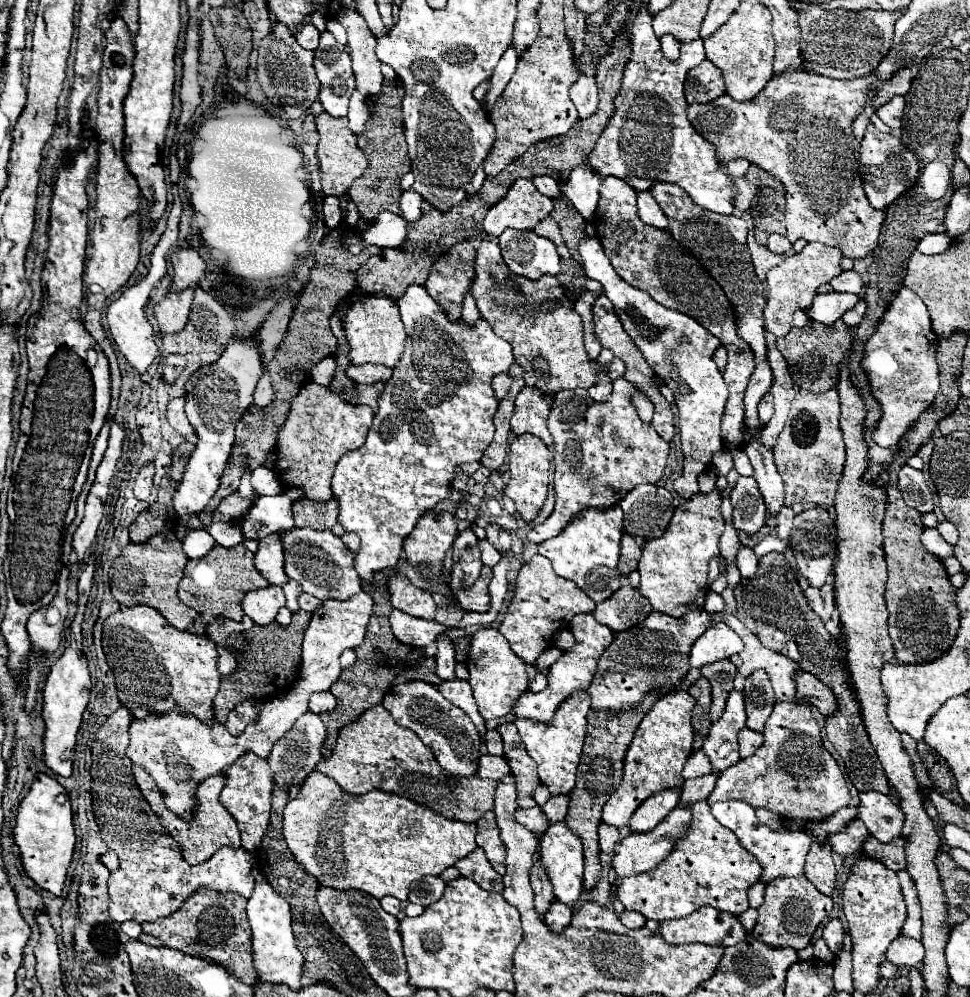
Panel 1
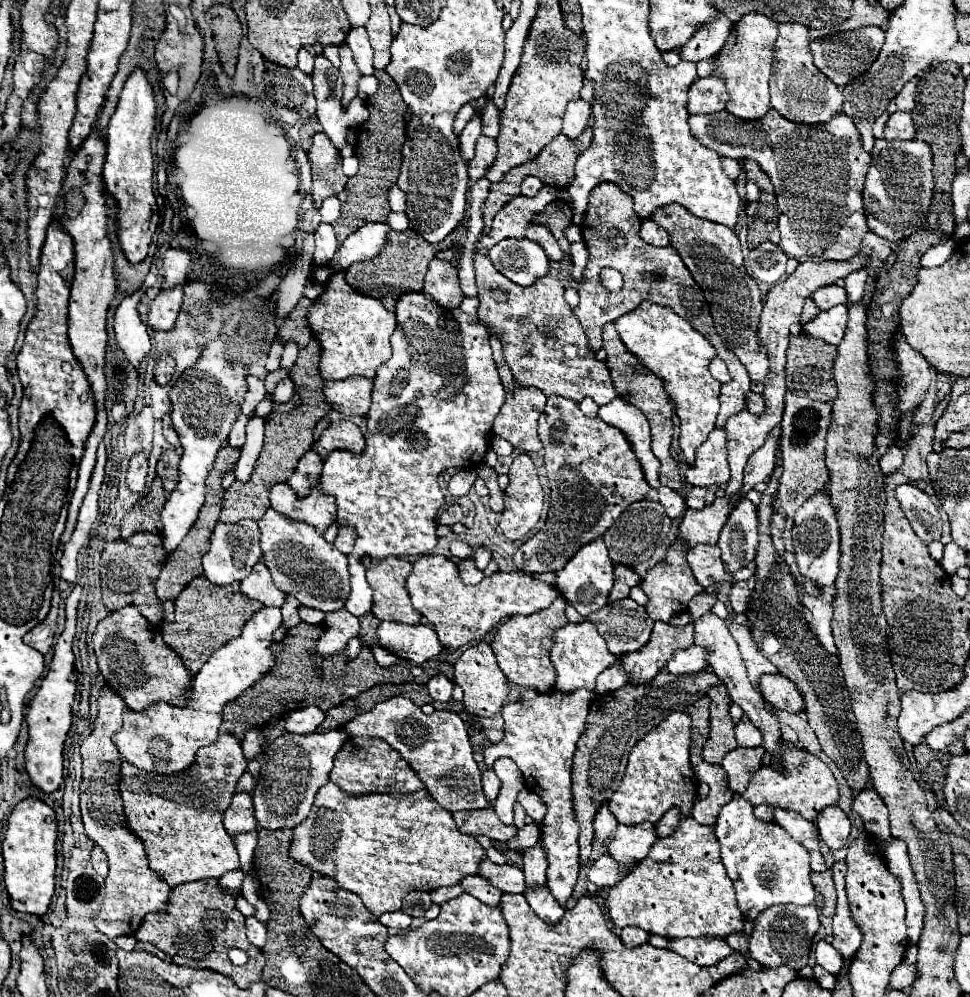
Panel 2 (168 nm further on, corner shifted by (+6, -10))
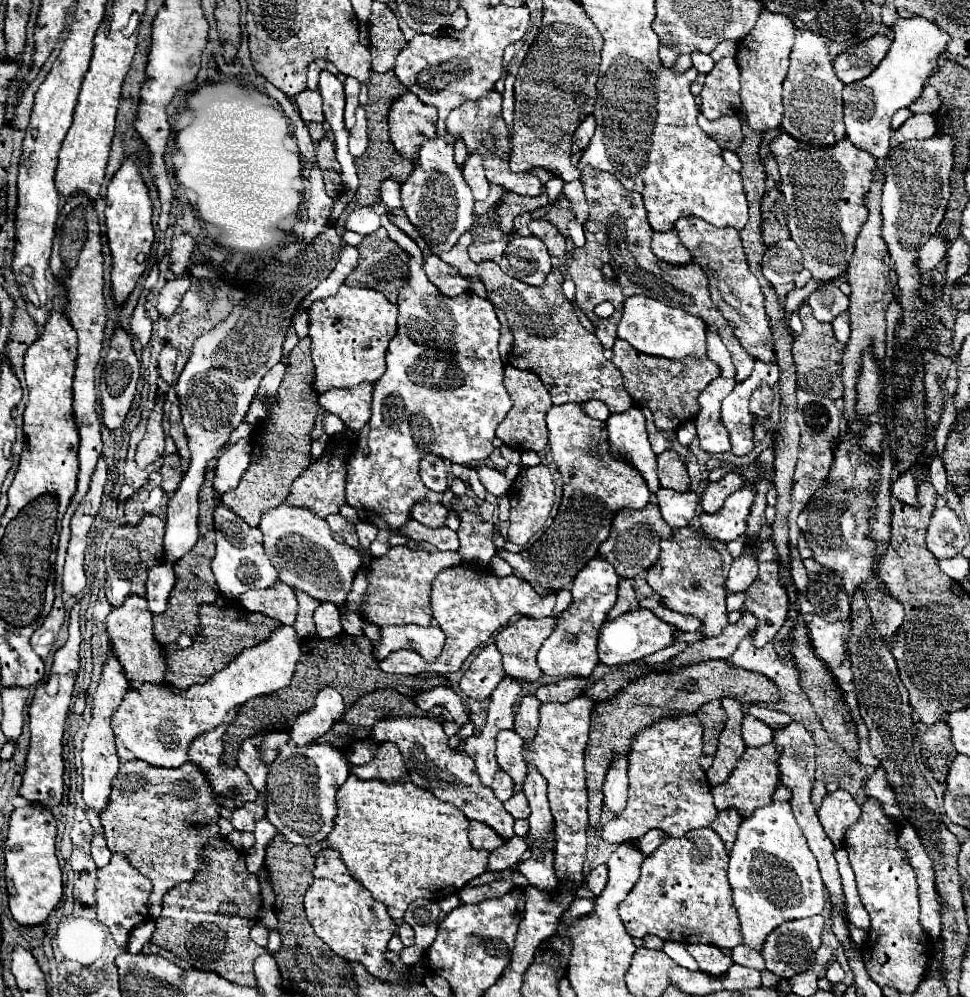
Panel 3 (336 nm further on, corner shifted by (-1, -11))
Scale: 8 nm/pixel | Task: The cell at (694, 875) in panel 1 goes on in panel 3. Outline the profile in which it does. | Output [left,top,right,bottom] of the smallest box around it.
[619,828,743,950]

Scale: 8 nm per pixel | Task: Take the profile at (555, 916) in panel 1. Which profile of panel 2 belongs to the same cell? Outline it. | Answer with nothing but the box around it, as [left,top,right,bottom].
[524,887,564,925]

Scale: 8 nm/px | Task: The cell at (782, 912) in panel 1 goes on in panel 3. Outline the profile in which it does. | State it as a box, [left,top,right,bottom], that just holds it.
[763,916,825,978]

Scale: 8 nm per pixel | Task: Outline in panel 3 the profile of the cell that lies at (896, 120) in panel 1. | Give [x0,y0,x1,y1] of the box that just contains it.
[893,114,937,142]

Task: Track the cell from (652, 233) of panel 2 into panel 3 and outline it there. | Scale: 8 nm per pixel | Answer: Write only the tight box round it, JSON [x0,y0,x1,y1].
[651,230,693,266]

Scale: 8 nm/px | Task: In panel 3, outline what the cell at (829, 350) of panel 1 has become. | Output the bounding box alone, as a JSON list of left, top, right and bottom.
[793,304,845,400]

